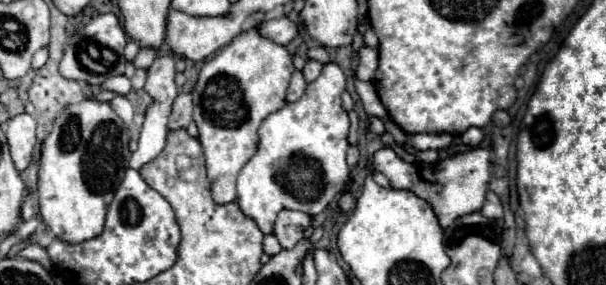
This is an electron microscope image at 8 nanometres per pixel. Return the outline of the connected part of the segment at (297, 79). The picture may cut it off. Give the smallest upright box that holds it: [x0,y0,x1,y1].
[287,70,307,102]

